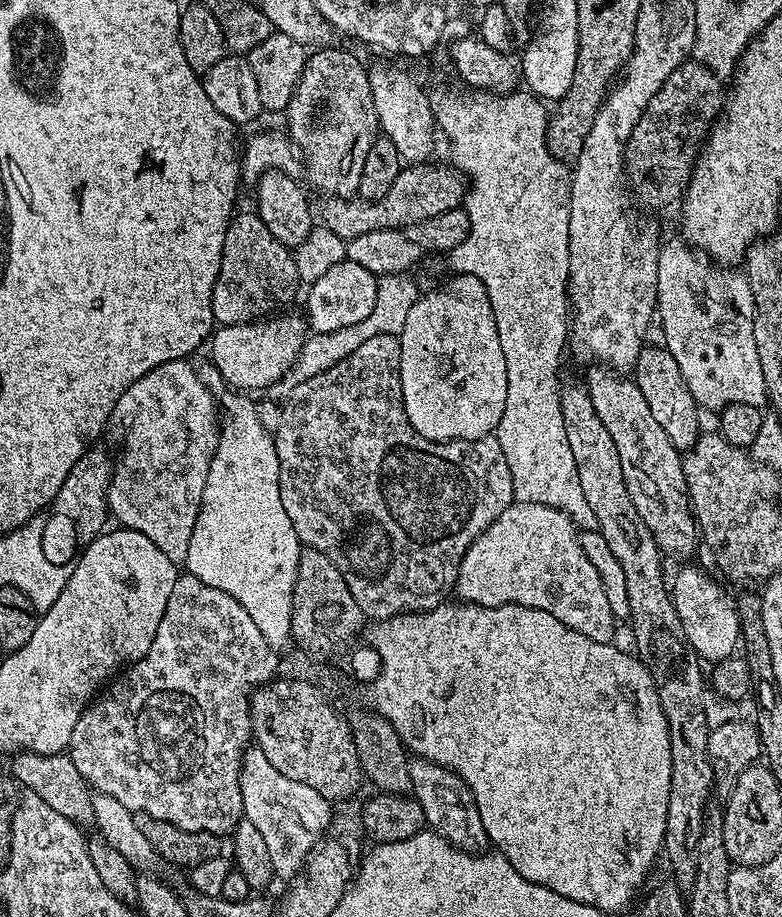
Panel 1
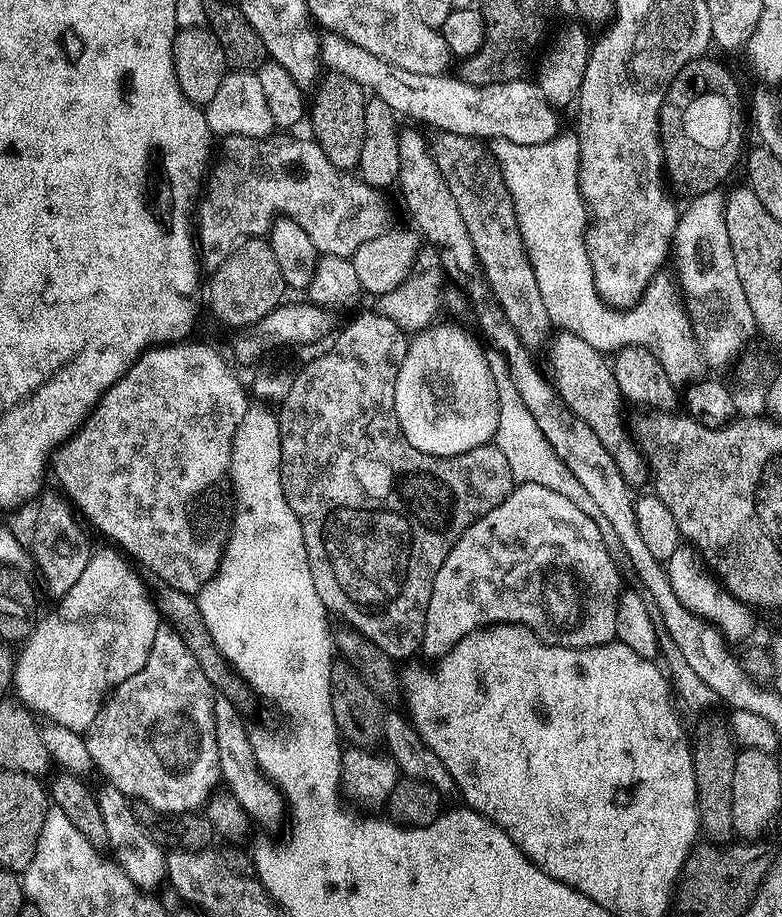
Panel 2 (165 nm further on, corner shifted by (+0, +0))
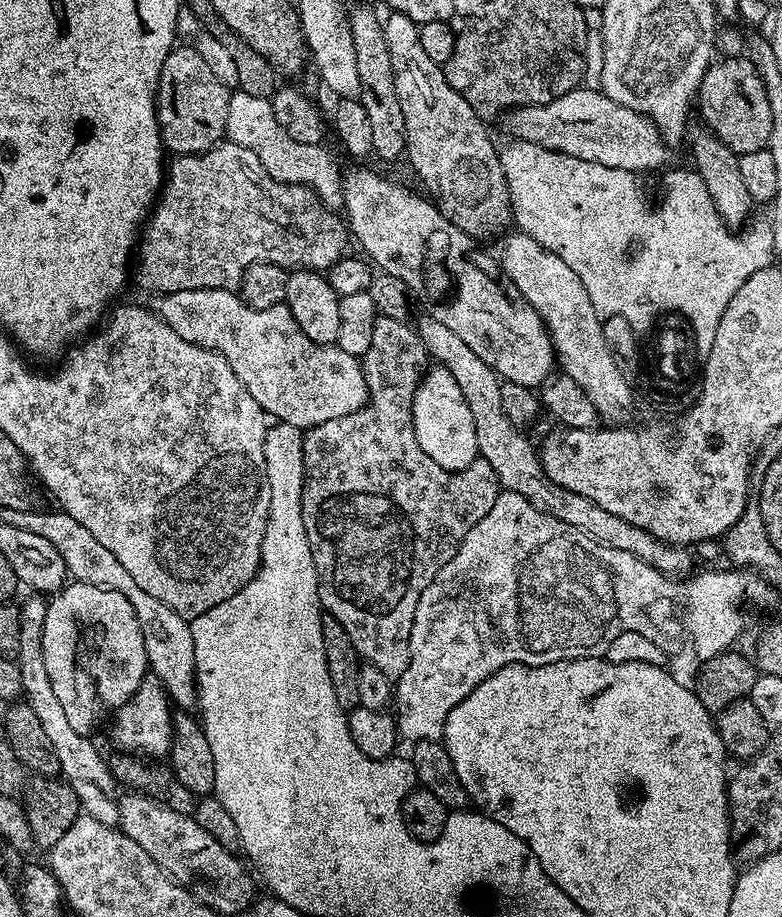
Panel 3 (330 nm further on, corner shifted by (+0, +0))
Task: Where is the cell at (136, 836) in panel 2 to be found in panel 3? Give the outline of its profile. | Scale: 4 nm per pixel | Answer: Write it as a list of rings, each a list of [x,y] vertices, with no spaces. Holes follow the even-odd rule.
[[[32,594],[25,604],[19,605],[20,625],[20,650],[15,653],[14,659],[20,665],[22,674],[23,699],[34,710],[34,715],[42,722],[42,730],[46,730],[50,738],[50,746],[54,746],[54,754],[58,754],[60,763],[60,776],[68,784],[78,798],[83,815],[94,818],[103,824],[113,826],[120,822],[120,796],[118,785],[112,772],[108,769],[105,753],[100,753],[88,736],[78,734],[74,726],[66,719],[58,697],[54,695],[54,686],[50,686],[50,674],[46,674],[46,660],[42,658],[42,630],[46,622],[48,600],[43,595]]]

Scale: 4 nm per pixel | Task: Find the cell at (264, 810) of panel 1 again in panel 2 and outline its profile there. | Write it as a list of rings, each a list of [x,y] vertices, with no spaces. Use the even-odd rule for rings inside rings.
[[[217,695],[212,701],[212,714],[221,781],[226,785],[227,791],[232,792],[234,798],[238,798],[238,802],[253,821],[274,819],[279,810],[282,810],[281,793],[269,787],[260,767],[256,765],[256,760],[252,757],[252,747],[248,742],[249,731],[244,728],[244,722],[236,713],[235,706],[226,697]]]

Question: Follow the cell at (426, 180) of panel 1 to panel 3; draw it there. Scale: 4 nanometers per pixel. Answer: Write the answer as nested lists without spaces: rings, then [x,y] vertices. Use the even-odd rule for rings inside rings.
[[[221,142],[215,148],[193,156],[176,156],[173,161],[167,165],[158,199],[138,237],[134,280],[146,291],[163,294],[203,288],[236,290],[244,271],[251,264],[276,264],[285,270],[327,270],[344,259],[349,251],[350,229],[347,223],[341,217],[339,220],[333,209],[321,204],[312,189],[270,178],[254,150]]]

